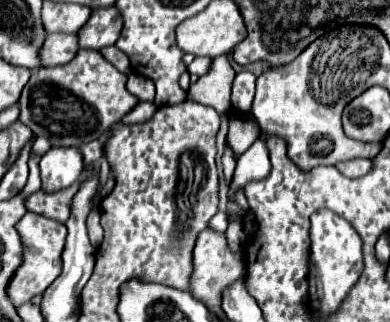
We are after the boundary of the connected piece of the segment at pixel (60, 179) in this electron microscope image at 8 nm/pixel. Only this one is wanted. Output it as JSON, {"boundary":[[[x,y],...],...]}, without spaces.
{"boundary":[[[50,148],[40,158],[40,172],[42,172],[42,190],[56,192],[72,186],[84,170],[82,154],[78,148]]]}

